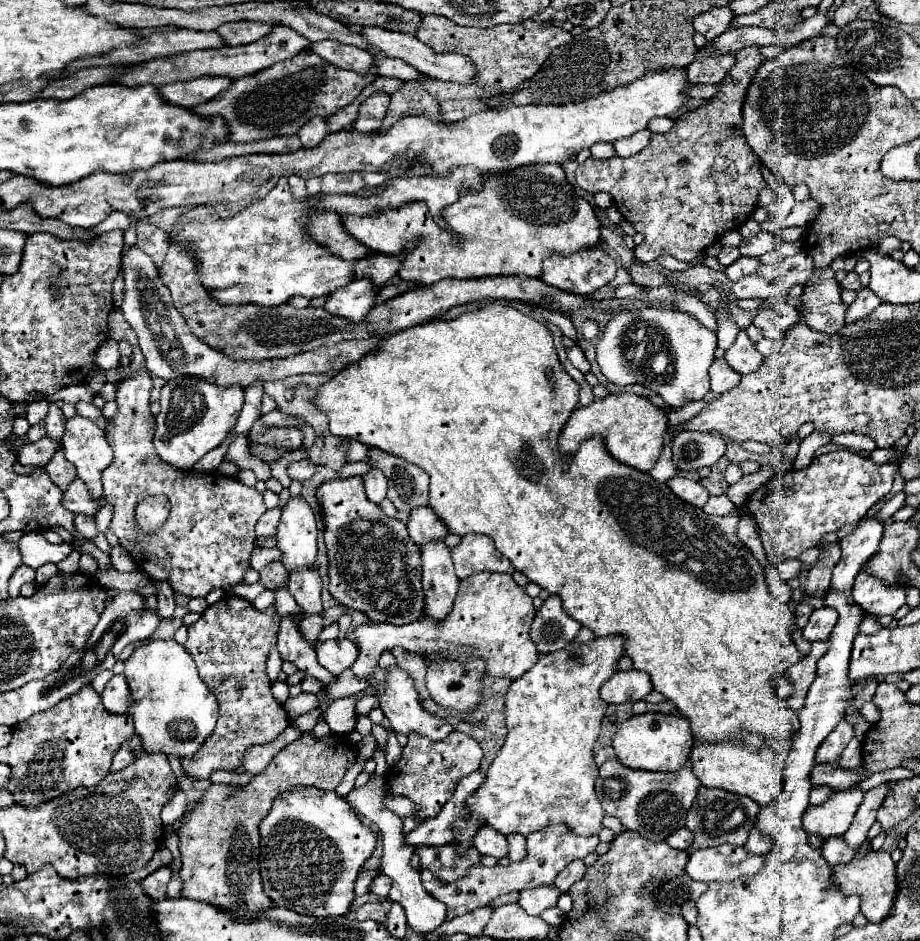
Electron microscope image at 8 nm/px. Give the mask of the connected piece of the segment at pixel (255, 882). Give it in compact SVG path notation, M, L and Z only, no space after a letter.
M302 733L298 741L284 747L272 759L266 771L254 775L246 787L210 785L200 805L182 817L182 825L178 829L182 897L230 911L234 919L254 919L274 907L272 899L264 895L258 869L260 821L268 815L278 793L284 793L296 785L312 785L322 791L332 791L338 787L354 761L356 747L348 735L314 739L312 733Z

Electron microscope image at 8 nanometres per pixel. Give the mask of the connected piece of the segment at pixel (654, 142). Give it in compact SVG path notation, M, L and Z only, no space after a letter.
M742 47L734 53L734 57L736 63L722 79L718 93L702 107L682 113L682 117L674 121L670 133L652 133L650 143L632 157L610 157L604 161L588 157L576 169L578 187L592 195L598 191L610 193L622 217L644 235L644 243L634 249L636 259L642 263L654 261L664 251L674 255L678 261L692 261L700 251L716 245L726 231L740 229L758 207L758 193L766 187L766 183L760 173L760 159L754 155L742 135L742 105L746 87L764 59L758 47Z

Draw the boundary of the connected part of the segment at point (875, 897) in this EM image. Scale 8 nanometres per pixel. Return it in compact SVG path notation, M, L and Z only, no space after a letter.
M868 851L864 857L854 857L848 863L838 863L834 865L834 881L838 883L840 891L844 895L860 895L862 905L860 905L860 913L866 915L866 919L870 923L880 923L886 919L886 915L890 913L892 905L894 905L894 897L896 897L896 871L894 871L896 863L892 861L888 851Z

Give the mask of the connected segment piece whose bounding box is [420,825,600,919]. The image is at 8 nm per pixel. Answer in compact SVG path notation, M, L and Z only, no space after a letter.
M554 825L548 827L544 831L536 831L530 833L528 837L528 855L524 861L518 863L510 863L506 867L496 865L496 867L472 867L470 873L466 877L462 877L456 883L448 883L442 885L440 881L436 881L432 877L430 871L420 871L422 877L422 885L426 887L426 891L430 891L430 895L438 901L442 901L448 907L448 919L460 917L464 913L470 913L478 907L488 905L488 901L506 895L510 891L522 891L522 889L532 889L532 887L542 887L542 885L550 885L554 881L554 877L574 859L584 859L588 853L594 853L596 845L600 843L600 839L594 837L578 837L574 835L566 825Z

